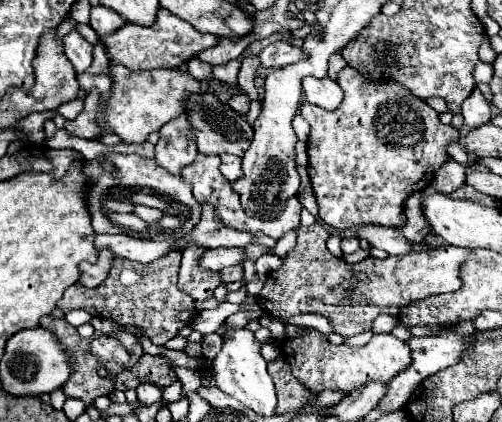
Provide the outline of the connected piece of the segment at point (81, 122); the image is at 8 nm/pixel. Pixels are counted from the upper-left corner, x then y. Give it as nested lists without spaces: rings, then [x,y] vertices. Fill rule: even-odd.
[[[94,88],[86,98],[84,98],[84,110],[74,118],[68,120],[64,130],[70,136],[78,136],[84,140],[96,140],[102,136],[102,128],[96,122],[96,112],[98,112],[98,104],[100,104],[100,92]]]

